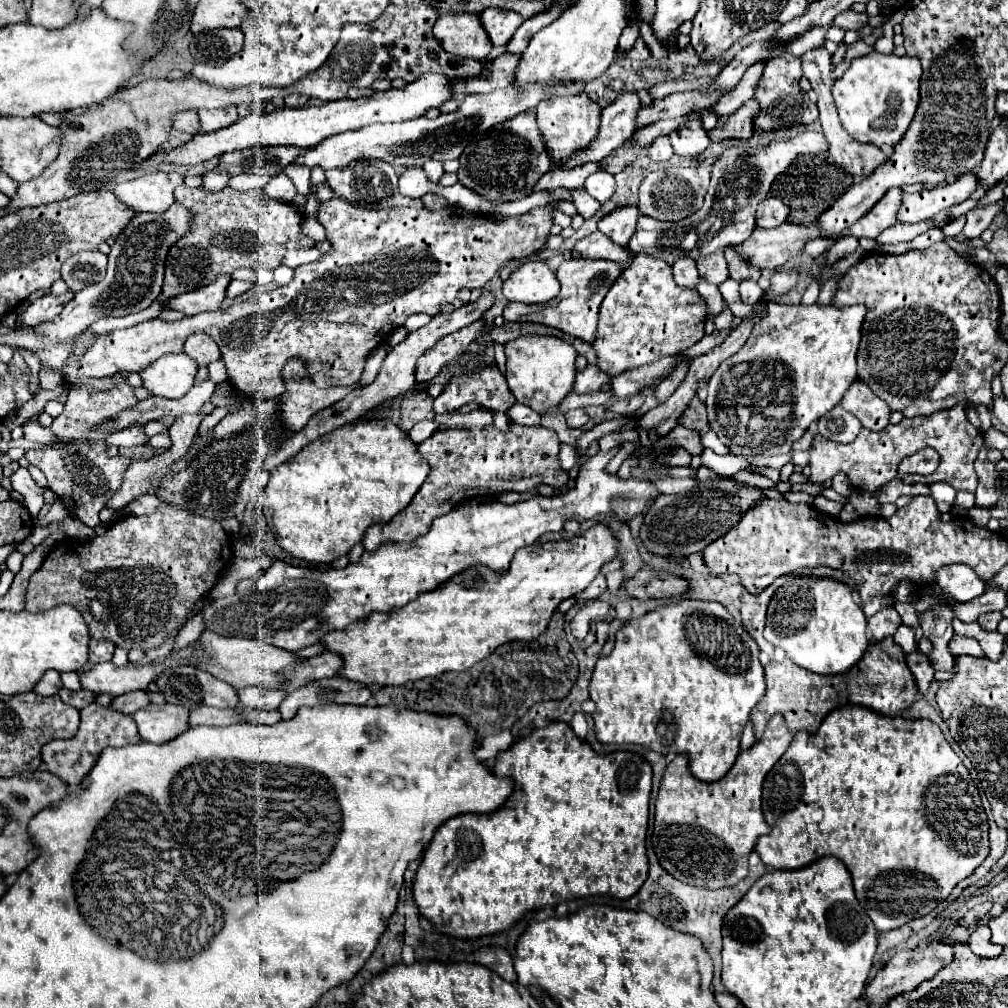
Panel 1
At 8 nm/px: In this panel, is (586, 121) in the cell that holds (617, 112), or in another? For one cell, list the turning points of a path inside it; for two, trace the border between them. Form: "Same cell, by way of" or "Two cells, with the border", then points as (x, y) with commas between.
Two cells, with the border (557, 167), (567, 164), (577, 152), (588, 148), (596, 140), (600, 130), (601, 112), (604, 105)

